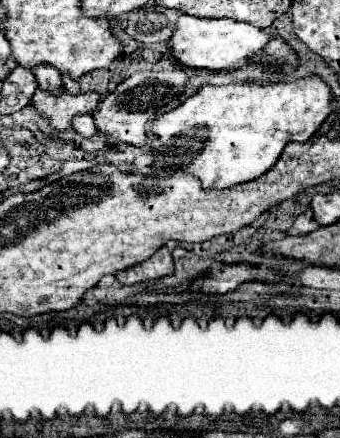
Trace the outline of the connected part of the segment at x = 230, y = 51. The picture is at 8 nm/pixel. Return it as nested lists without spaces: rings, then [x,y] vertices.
[[[180,16],[176,22],[174,36],[170,38],[172,54],[176,60],[190,68],[208,68],[208,70],[230,70],[238,62],[258,54],[274,38],[268,28],[256,24],[232,20],[232,18],[200,18],[200,16]]]

